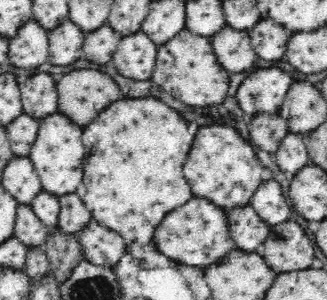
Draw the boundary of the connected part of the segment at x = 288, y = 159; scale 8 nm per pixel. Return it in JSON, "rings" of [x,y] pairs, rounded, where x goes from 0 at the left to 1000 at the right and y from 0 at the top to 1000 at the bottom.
{"rings":[[[884,440],[859,470],[853,497],[835,513],[859,570],[902,580],[920,557],[951,543],[927,457],[927,447],[890,447]]]}

